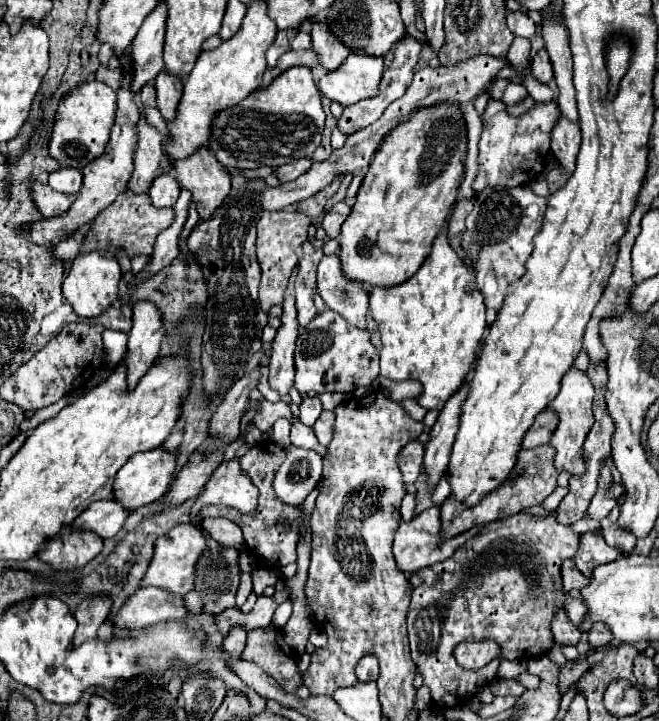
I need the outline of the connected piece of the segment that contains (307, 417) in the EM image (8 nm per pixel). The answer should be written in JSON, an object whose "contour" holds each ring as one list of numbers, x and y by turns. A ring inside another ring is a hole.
{"contour":[[305,396,303,402,299,404,299,420,305,424,305,426,313,426,313,422,319,418,319,398,313,396]]}

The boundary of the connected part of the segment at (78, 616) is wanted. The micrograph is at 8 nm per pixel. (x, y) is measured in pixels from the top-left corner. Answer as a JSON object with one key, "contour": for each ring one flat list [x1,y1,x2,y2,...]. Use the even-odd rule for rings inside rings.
{"contour":[[109,594,95,596,95,598,85,598,77,610,75,610,75,620,77,620,77,630,75,630,75,640,73,644,79,646,81,642,95,638,97,630,103,622,107,622,111,612,111,598]]}

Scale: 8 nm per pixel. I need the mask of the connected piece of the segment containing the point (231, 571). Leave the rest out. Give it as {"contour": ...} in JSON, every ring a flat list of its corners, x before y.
{"contour":[[209,542,207,552,201,554,195,572,195,590,201,592,205,614,215,616,235,606,241,572,237,556,235,548,215,542]]}

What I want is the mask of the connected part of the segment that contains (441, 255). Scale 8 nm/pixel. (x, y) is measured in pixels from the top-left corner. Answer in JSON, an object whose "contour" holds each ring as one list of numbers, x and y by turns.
{"contour":[[443,230,435,240,429,256,421,264,411,280,393,286,393,288,373,288,369,294,369,312,377,322,381,332,381,368,380,376,391,380,419,380,423,390,417,398,419,406,425,410,441,410,445,402,463,386,467,380,473,360,477,358,479,346,485,334,485,306,479,292,467,294,467,288,473,286,473,270,455,254,447,242,447,230]]}

